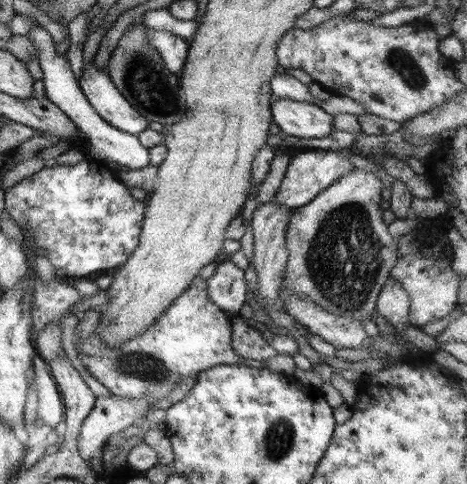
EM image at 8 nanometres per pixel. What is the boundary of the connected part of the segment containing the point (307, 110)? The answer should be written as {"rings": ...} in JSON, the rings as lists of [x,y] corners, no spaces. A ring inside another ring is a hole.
{"rings":[[[277,98],[270,102],[272,122],[287,135],[298,138],[323,138],[334,130],[333,116],[315,102]]]}

